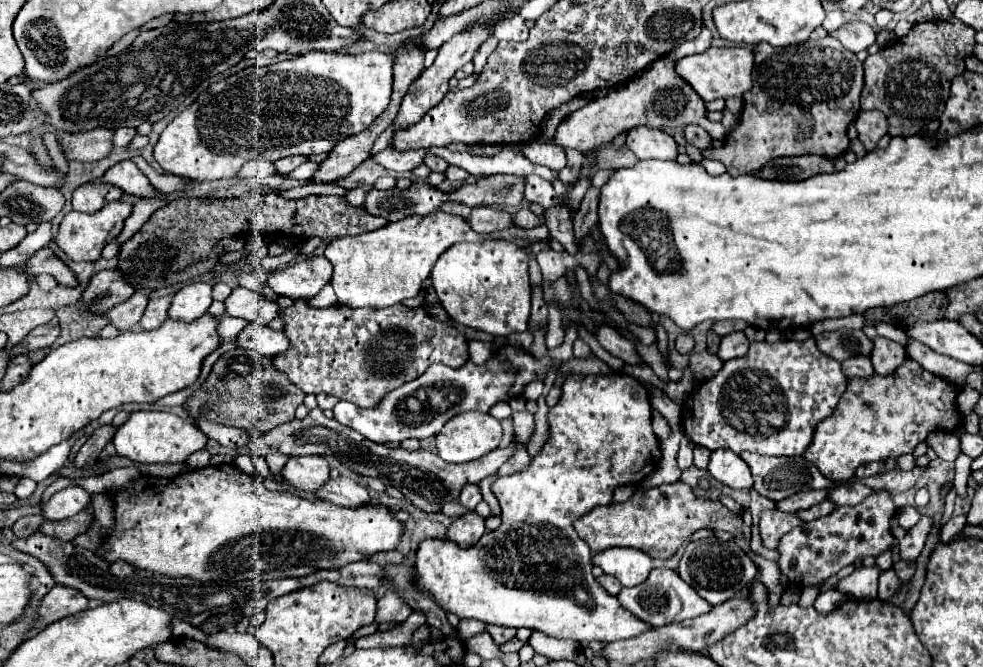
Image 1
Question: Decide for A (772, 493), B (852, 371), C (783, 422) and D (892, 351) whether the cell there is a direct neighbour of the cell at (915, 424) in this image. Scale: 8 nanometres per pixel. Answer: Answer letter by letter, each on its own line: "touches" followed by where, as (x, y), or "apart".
A: touches (818, 469)
B: touches (861, 377)
C: touches (826, 417)
D: touches (893, 372)

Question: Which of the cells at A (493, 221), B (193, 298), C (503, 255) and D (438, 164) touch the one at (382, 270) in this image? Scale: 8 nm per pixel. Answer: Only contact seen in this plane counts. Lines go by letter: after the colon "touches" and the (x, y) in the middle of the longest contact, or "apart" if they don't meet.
A: touches (485, 234)
B: apart
C: touches (475, 242)
D: apart

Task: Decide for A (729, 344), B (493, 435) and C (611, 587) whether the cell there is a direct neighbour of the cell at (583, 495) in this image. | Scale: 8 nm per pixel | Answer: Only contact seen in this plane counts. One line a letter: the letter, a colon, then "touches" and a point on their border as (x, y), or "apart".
A: apart
B: apart
C: touches (603, 588)

